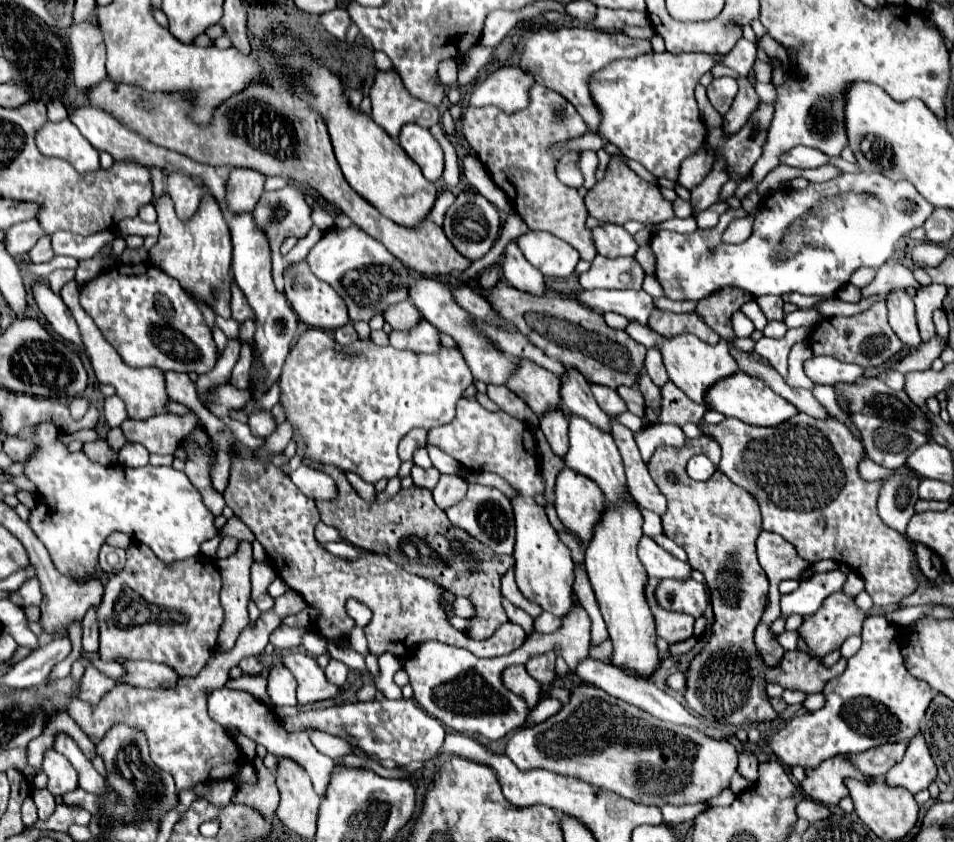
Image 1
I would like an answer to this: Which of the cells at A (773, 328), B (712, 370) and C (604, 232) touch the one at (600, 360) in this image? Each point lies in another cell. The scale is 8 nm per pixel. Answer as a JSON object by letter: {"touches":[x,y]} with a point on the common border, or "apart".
{"A":"apart","B":{"touches":[635,340]},"C":"apart"}

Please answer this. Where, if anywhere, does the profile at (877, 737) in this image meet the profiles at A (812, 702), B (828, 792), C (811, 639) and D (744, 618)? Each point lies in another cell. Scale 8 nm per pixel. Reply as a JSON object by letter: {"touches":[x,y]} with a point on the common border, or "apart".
{"A":{"touches":[818,708]},"B":{"touches":[826,759]},"C":{"touches":[862,624]},"D":{"touches":[836,676]}}

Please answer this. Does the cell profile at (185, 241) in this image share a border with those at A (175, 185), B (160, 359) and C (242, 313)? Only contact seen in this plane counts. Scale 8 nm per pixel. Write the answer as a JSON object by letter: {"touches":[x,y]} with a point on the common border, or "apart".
{"A":{"touches":[175,209]},"B":{"touches":[169,276]},"C":{"touches":[229,298]}}

